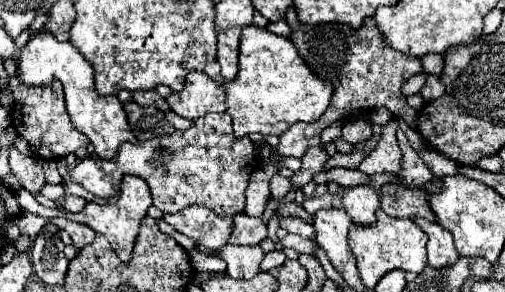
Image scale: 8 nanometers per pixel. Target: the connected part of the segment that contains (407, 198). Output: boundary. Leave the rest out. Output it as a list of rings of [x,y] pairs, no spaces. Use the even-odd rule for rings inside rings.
[[[396,182],[384,184],[380,190],[380,208],[394,218],[426,218],[434,222],[434,214],[430,210],[430,206],[426,204],[426,190],[418,190],[418,188],[406,188],[406,186],[398,186]]]

